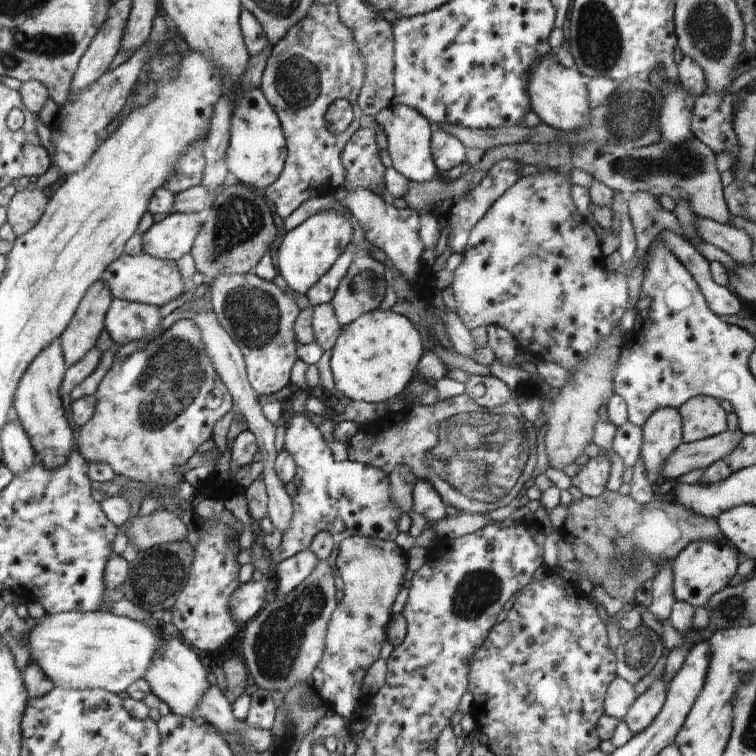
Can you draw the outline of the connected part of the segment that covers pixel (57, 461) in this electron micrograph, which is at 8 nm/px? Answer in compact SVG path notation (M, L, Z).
M59 339L54 341L30 366L29 372L21 380L15 402L19 420L28 430L34 442L34 448L38 452L38 461L45 463L50 470L64 468L76 452L74 450L76 434L66 416L66 406L62 404L61 390L62 385L65 384L68 369L69 363L66 362L64 345Z

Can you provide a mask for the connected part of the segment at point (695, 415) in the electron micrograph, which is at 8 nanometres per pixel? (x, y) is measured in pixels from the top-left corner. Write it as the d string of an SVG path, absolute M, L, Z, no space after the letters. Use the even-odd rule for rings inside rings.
M697 395L678 408L685 425L685 442L710 438L727 430L727 412L714 397Z

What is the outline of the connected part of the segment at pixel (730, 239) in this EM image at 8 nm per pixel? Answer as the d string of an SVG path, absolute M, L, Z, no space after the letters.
M697 216L697 231L700 241L712 244L732 257L737 264L746 264L746 267L755 264L752 257L752 239L744 229L734 224L720 224L706 217Z

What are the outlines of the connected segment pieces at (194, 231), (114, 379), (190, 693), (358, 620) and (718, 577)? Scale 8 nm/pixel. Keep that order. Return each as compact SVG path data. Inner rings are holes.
M203 213L168 214L143 234L142 252L156 258L177 261L193 249L203 221Z
M184 318L176 321L170 328L164 330L159 336L152 337L146 347L139 348L132 352L129 356L120 358L110 368L95 395L98 396L98 410L93 420L88 425L83 426L79 436L79 451L85 455L89 462L108 462L119 475L130 477L132 480L144 482L144 484L156 483L159 487L170 486L176 480L176 474L170 474L174 470L174 466L184 464L194 452L196 448L206 442L208 438L212 438L212 428L214 424L232 408L233 395L228 394L225 383L222 382L220 375L217 373L216 368L213 366L213 360L209 357L208 352L205 350L205 344L201 338L201 330L196 326L192 318Z
M171 636L164 638L161 650L156 654L156 660L145 674L144 680L149 682L152 694L164 704L168 704L172 713L181 717L188 717L188 714L197 709L211 686L211 682L208 682L208 672L202 666L200 658L190 650L190 646L184 644L184 641Z
M362 535L345 538L340 543L336 569L344 581L342 600L330 623L330 642L325 642L324 656L314 669L310 683L319 700L348 721L362 696L366 670L380 658L390 620L390 606L404 582L404 552L394 541Z
M690 542L683 548L673 560L672 565L672 588L676 601L691 604L695 609L698 606L705 606L714 594L720 592L728 582L734 578L738 568L738 554L734 548L730 548L730 543Z

